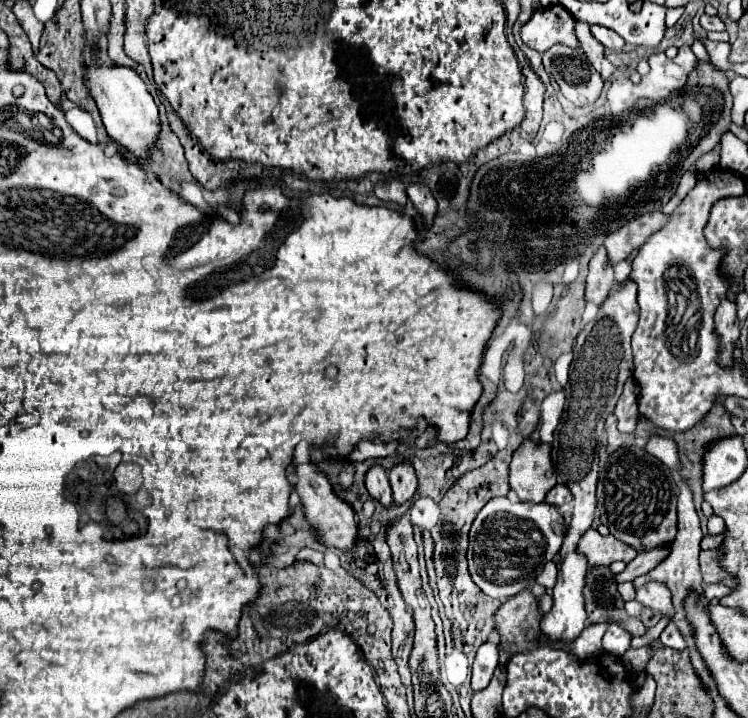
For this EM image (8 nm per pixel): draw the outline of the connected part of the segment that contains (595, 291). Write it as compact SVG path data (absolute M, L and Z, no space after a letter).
M600 247L590 259L588 277L586 277L586 301L600 307L604 299L608 299L612 285L614 285L614 271L608 265L606 249Z

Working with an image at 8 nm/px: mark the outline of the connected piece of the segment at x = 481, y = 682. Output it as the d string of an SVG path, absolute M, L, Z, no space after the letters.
M486 641L478 649L474 665L472 665L472 689L474 691L480 691L480 689L488 687L496 665L498 665L498 647L496 647L496 643Z

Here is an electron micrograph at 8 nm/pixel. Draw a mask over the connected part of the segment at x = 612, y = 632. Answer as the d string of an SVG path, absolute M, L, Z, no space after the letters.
M610 623L608 631L604 633L604 639L602 639L602 645L606 651L610 651L612 655L624 655L630 647L630 633L624 631L618 623Z

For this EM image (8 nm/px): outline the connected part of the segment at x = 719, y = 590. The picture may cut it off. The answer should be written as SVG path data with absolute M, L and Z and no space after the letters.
M710 583L710 585L704 585L704 597L706 597L706 601L710 601L710 599L714 599L714 597L718 597L718 599L722 599L726 593L730 593L732 589L730 587L726 587L724 583Z

